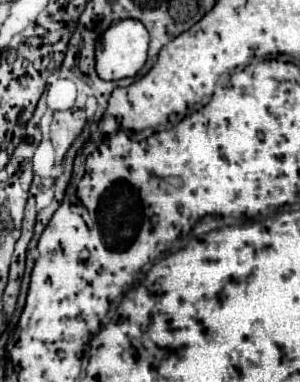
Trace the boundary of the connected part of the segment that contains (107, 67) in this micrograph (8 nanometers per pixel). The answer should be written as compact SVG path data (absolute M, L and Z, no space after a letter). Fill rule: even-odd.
M121 20L97 42L97 74L103 80L133 78L147 60L149 32L139 20Z

